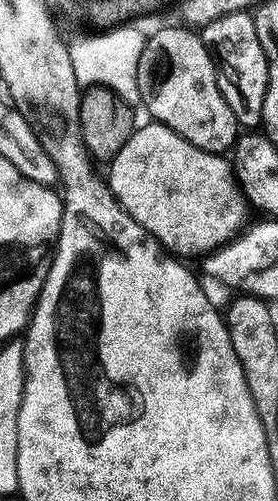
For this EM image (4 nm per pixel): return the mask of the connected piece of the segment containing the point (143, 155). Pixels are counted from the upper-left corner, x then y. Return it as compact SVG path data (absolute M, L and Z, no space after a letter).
M140 124L125 143L125 147L121 147L121 151L117 151L117 155L111 158L111 174L106 174L105 180L111 186L112 195L119 200L120 207L141 227L145 227L145 231L160 246L176 254L201 255L206 251L216 250L244 228L243 220L249 214L249 206L234 181L231 167L220 154L197 148L163 124L150 124Z

